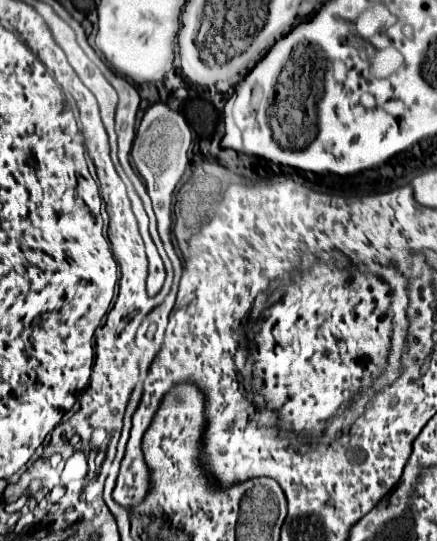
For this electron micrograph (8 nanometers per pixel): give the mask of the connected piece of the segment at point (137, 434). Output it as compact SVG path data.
M144 429L130 431L126 455L122 459L116 487L112 493L112 499L126 509L138 505L150 489L150 471L142 453L142 433Z

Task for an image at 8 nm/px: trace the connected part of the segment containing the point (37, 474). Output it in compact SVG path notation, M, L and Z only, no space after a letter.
M43 455L33 464L33 468L26 472L32 472L32 478L39 479L43 486L47 486L47 483L55 483L56 486L60 484L59 470L52 468L49 460L44 459Z

